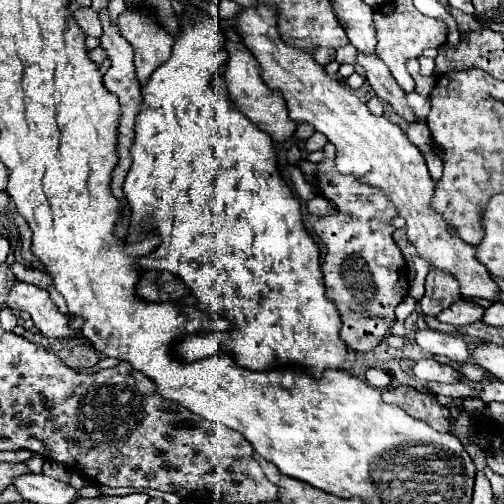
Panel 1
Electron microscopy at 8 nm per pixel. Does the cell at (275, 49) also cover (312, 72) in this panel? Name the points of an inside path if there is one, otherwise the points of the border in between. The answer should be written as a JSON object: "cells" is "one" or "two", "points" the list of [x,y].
{"cells":"one","points":[[303,72]]}

